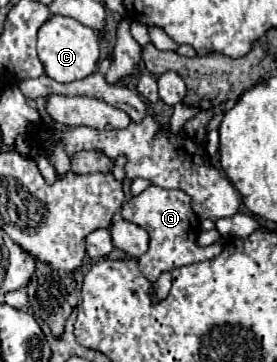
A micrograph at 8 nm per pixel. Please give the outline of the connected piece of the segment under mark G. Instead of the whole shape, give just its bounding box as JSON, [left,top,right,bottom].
[122,185,220,303]

